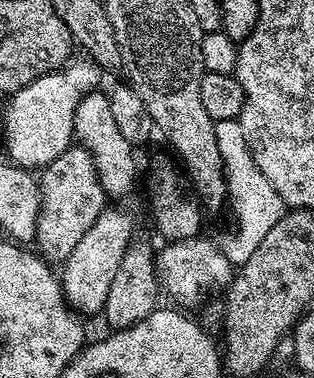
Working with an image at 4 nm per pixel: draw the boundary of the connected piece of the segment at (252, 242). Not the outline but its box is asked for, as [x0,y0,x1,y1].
[215,120,285,267]

